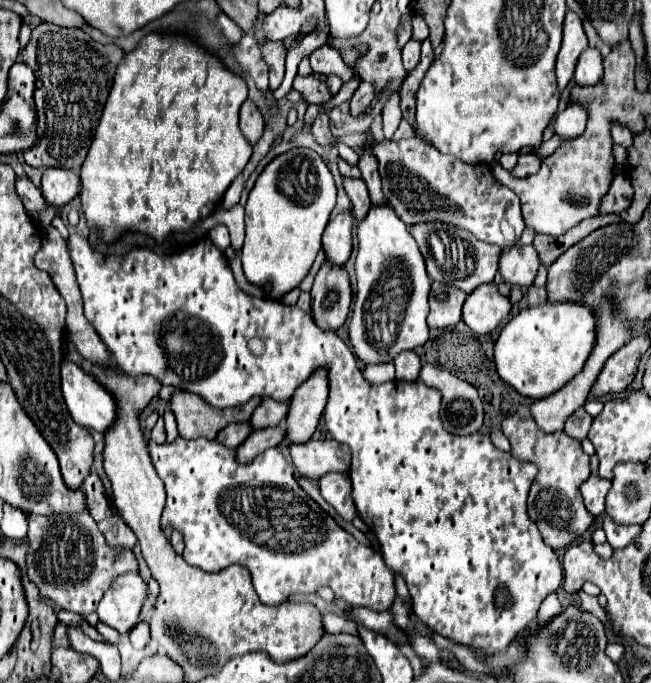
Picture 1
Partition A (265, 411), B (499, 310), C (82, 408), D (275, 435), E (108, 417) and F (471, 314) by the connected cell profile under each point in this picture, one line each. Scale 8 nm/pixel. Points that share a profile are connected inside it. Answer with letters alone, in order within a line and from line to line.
A
B F
C E
D

